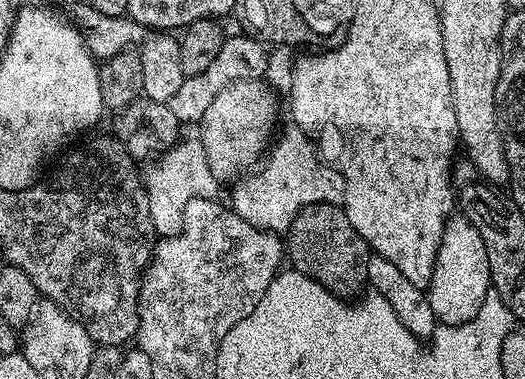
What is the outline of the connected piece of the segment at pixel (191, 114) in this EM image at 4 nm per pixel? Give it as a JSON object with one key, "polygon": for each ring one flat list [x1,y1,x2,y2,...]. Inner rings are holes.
{"polygon":[[246,33,238,34,228,34,224,38,220,51,217,52,217,57,208,65,205,73,186,76,181,89,177,89,177,93,173,93,170,105,180,124,198,124,199,120,205,117,205,109,209,109,213,97,217,97,217,93,221,89,242,79,263,79,266,76,268,48]]}

